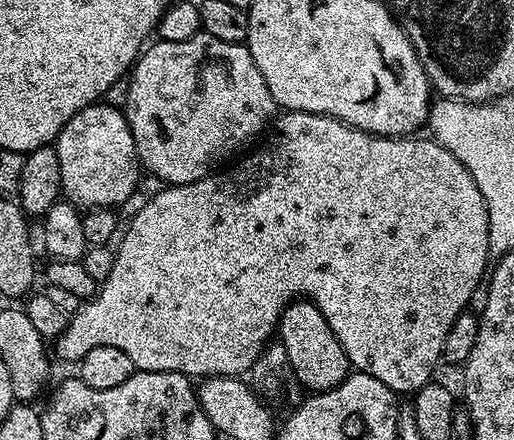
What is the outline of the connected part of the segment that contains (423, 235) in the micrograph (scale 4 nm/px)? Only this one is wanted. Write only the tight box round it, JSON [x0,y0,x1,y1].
[54,110,491,394]

